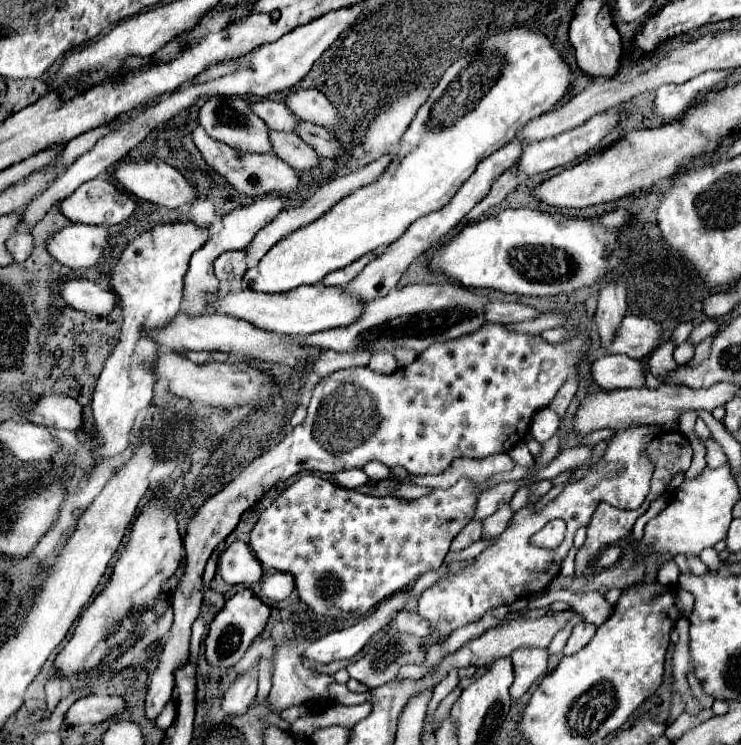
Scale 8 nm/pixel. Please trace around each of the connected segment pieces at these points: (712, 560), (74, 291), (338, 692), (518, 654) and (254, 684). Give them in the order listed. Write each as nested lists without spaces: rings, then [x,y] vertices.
[[[704,550],[704,552],[700,554],[700,558],[702,558],[702,562],[704,562],[710,570],[714,570],[714,572],[724,566],[724,560],[720,560],[720,554],[718,554],[716,550]]]
[[[90,280],[62,282],[60,294],[68,306],[92,316],[106,316],[118,304],[118,296],[110,288],[102,288],[98,282]]]
[[[334,682],[329,686],[329,699],[334,703],[357,705],[368,702],[370,698],[370,692],[354,693],[348,689],[346,684],[338,684]]]
[[[518,648],[510,656],[512,666],[514,666],[514,684],[510,688],[510,696],[514,700],[522,698],[526,690],[546,672],[546,660],[548,660],[548,650],[544,648]]]
[[[248,670],[240,678],[236,678],[232,682],[232,686],[224,694],[222,716],[230,718],[230,716],[246,714],[250,704],[254,704],[254,700],[256,700],[256,688],[258,688],[258,674],[256,674],[256,670]]]

